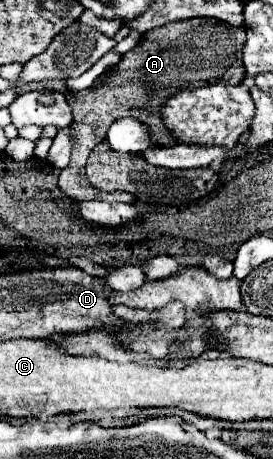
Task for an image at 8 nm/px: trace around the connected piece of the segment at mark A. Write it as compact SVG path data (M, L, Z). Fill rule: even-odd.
M183 19L167 23L159 29L151 29L143 33L139 45L123 55L119 65L109 69L109 73L97 77L89 89L83 91L67 91L65 81L43 81L43 83L29 83L17 89L17 95L35 91L35 89L59 89L65 93L69 105L73 107L73 135L75 135L75 149L71 155L71 163L61 171L59 175L59 189L75 199L75 201L123 201L123 203L135 203L135 197L131 193L123 191L99 191L83 173L83 165L99 141L105 139L105 131L109 125L121 117L133 117L139 121L147 121L151 125L153 143L161 147L175 145L171 141L171 135L167 129L163 129L163 119L159 117L159 107L167 103L167 95L175 95L183 89L197 89L211 83L229 83L239 85L245 77L245 67L241 61L241 49L245 45L245 29L227 25L219 19ZM45 85L45 87L43 87Z

